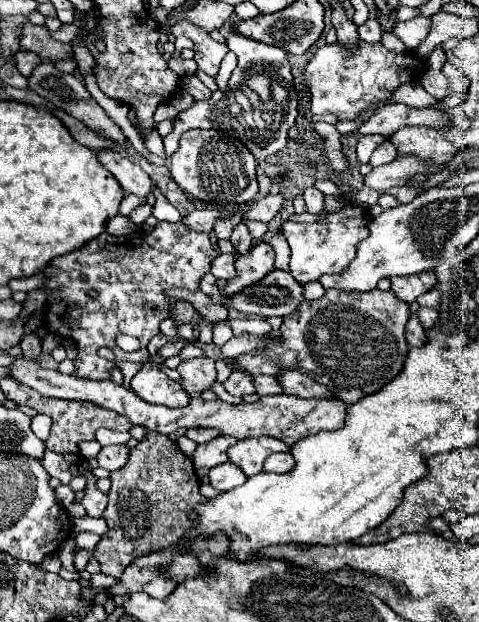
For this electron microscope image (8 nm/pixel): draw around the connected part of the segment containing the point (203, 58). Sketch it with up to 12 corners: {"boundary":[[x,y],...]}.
{"boundary":[[189,21],[177,23],[171,33],[193,41],[201,71],[215,77],[221,59],[229,52],[225,43]]}

